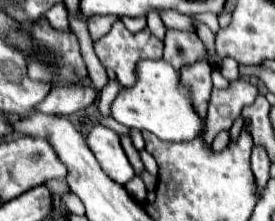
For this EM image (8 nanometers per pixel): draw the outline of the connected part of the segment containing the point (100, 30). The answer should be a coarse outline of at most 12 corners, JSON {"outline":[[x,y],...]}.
{"outline":[[115,16],[87,18],[91,38],[105,36],[111,30]]}

